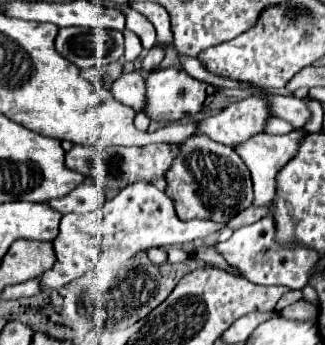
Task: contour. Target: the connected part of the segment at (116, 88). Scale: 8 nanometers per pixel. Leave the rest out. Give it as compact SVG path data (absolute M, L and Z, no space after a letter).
M123 73L113 85L111 93L117 101L125 103L127 107L135 109L137 113L147 109L147 95L145 95L145 79L141 73Z

